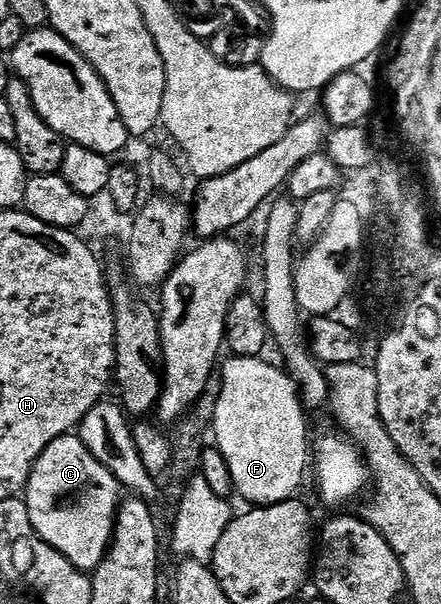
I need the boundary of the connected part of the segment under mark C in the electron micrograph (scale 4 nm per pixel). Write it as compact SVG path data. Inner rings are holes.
M77 434L61 435L56 441L52 441L40 453L35 461L34 468L30 471L30 479L24 488L26 508L32 517L32 525L36 533L49 547L55 547L74 567L90 573L100 565L105 557L106 550L110 548L110 540L114 538L114 518L118 516L118 504L120 502L120 484L118 478L88 449L83 445Z

